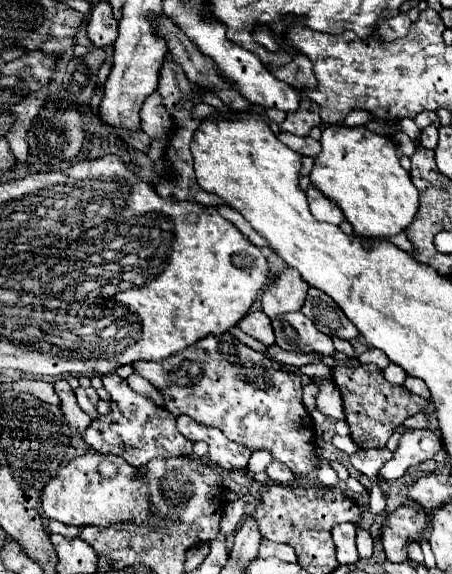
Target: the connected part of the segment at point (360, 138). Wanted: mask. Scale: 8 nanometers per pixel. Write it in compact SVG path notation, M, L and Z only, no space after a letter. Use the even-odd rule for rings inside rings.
M328 124L322 128L320 144L322 150L314 158L310 182L344 212L356 234L390 238L412 222L418 212L418 190L410 174L400 166L391 137L374 134L364 126L348 128L344 124Z

